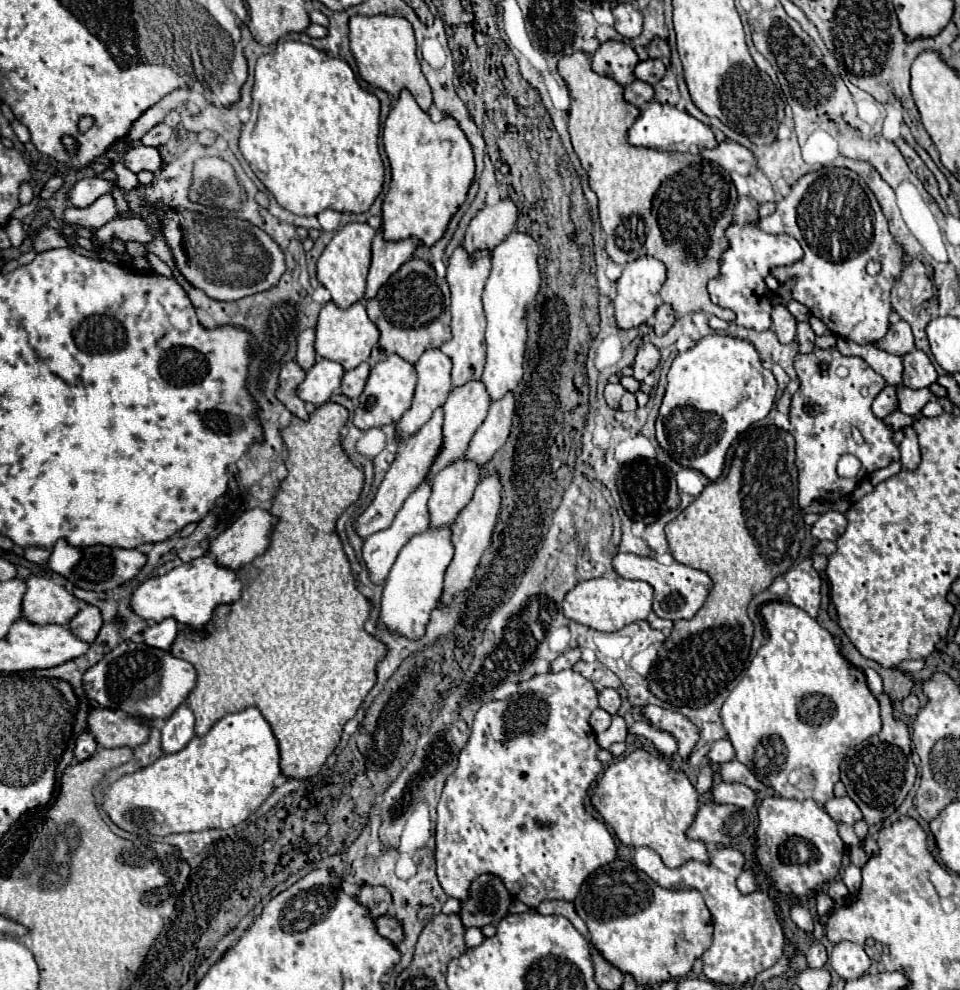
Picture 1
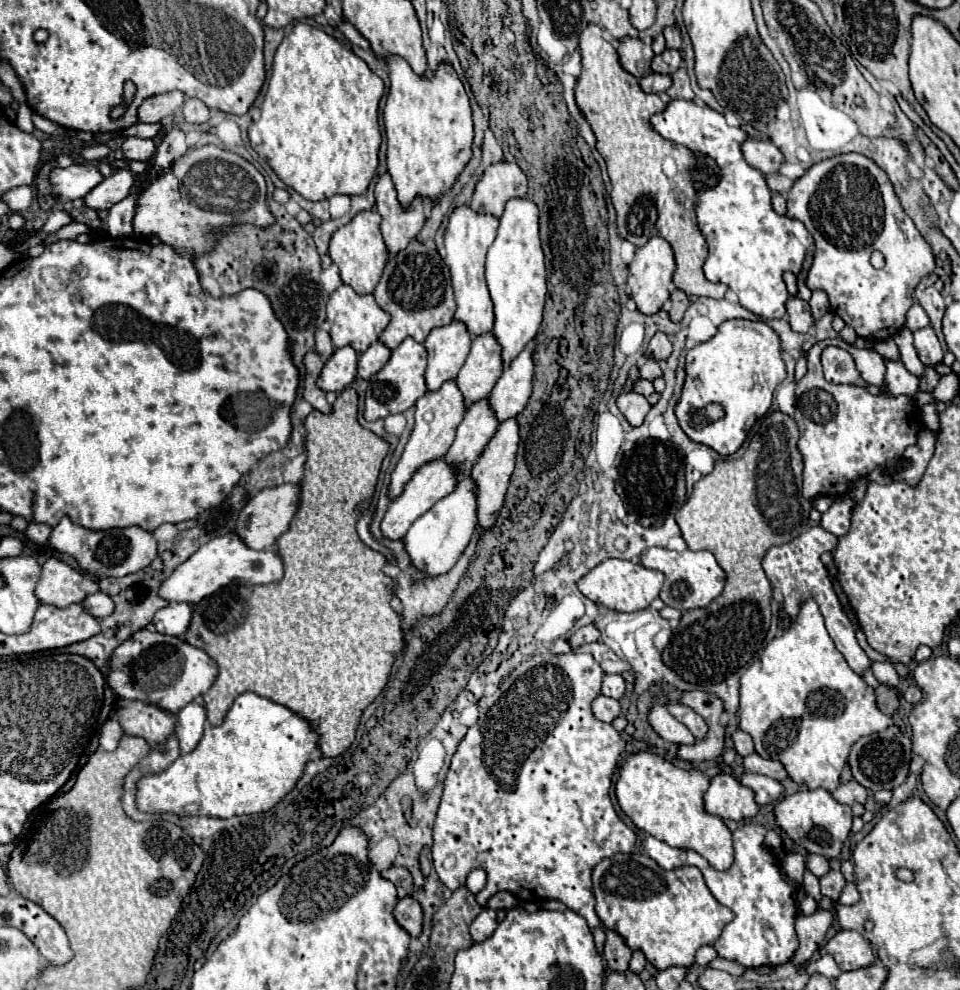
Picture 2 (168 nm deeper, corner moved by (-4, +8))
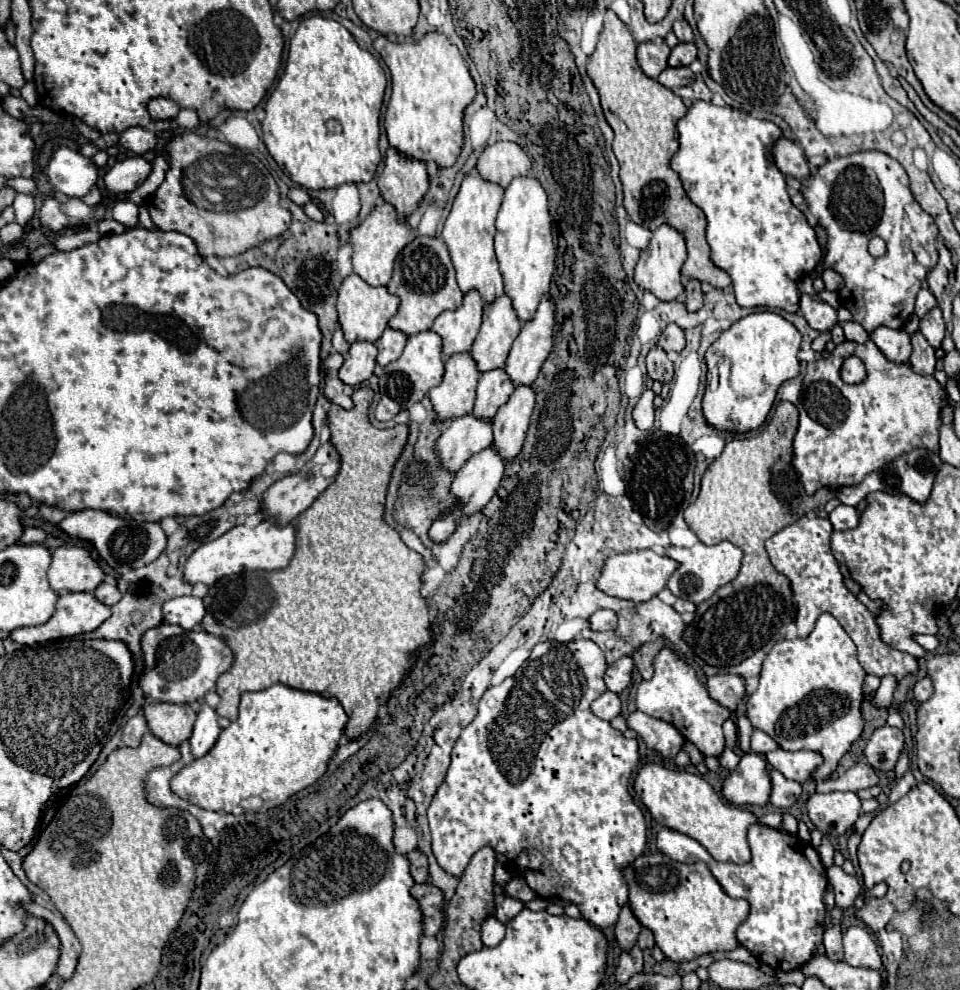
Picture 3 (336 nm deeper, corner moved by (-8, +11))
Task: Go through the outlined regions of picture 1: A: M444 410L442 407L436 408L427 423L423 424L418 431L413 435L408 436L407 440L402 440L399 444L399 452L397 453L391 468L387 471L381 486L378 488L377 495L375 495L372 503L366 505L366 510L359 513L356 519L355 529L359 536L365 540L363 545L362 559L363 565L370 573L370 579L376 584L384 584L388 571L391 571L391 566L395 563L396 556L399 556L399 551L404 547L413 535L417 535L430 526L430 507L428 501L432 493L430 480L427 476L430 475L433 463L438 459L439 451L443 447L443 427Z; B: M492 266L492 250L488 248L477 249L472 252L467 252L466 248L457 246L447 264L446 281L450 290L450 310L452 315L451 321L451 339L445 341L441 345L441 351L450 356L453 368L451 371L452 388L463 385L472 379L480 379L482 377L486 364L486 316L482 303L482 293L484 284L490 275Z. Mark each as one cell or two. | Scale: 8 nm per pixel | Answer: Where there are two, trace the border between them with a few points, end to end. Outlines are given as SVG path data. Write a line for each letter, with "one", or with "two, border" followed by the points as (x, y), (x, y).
A: two, border (426, 480), (403, 501), (387, 526), (369, 534), (363, 539)
B: one

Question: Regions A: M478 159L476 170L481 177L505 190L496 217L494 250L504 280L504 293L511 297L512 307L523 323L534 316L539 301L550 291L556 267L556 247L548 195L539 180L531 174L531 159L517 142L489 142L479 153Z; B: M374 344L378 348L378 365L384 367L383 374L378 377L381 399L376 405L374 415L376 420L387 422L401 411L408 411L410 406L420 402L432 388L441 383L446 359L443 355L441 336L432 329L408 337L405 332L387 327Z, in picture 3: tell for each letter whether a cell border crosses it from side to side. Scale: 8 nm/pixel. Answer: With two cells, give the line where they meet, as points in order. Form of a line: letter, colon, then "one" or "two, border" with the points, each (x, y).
A: two, border (530, 174), (515, 177), (503, 188)
B: two, border (408, 337), (400, 355), (384, 367)

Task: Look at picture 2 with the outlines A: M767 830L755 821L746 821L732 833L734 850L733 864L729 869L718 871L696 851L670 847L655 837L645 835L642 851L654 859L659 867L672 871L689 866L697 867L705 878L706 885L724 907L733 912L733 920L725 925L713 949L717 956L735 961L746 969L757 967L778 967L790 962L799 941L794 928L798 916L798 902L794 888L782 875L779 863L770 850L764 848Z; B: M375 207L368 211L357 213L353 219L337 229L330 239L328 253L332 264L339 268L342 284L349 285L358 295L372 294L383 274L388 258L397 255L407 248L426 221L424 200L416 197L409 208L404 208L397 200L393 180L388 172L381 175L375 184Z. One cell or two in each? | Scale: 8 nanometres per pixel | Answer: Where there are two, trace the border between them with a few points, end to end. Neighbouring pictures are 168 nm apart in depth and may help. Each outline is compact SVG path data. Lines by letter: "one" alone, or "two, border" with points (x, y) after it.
A: one
B: two, border (375, 207), (381, 218), (379, 229), (388, 257)

